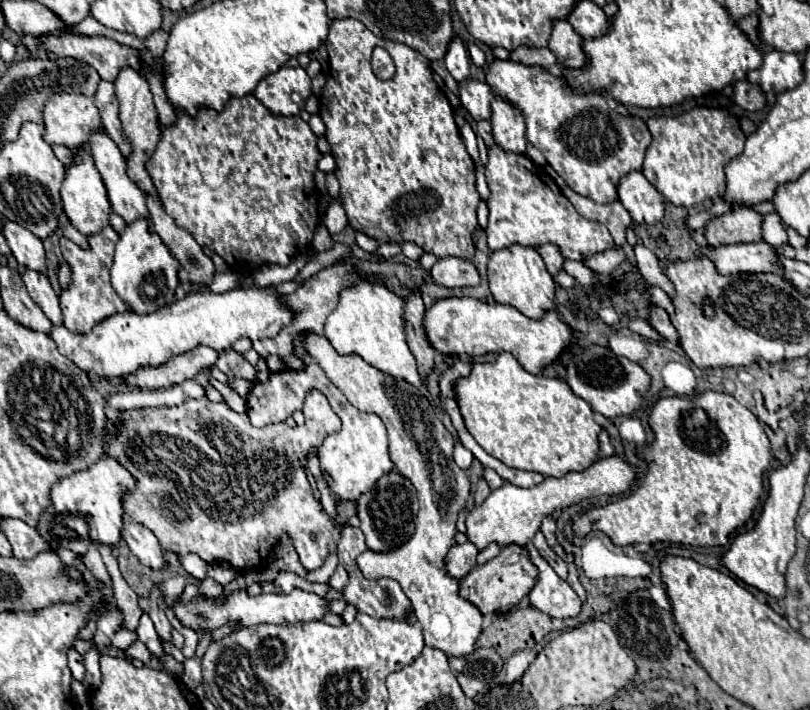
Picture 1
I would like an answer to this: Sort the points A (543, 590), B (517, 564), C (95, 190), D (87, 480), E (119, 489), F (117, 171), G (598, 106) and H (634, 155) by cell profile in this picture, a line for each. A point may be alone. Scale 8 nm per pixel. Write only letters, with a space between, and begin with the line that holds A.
A
B
C
D E
F
G H

